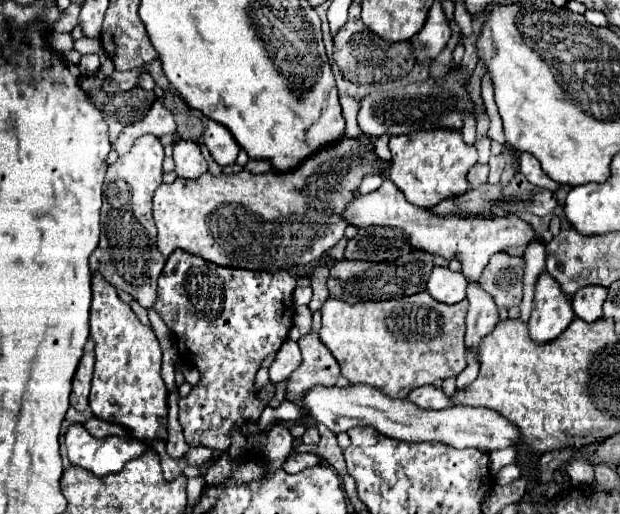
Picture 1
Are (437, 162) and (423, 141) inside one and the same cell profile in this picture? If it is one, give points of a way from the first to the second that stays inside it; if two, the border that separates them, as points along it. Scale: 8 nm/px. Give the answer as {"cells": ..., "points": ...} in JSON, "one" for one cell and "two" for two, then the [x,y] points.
{"cells":"one","points":[[431,149]]}

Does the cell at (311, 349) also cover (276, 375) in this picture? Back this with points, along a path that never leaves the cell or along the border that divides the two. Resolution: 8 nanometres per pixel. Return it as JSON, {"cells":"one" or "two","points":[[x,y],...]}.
{"cells":"two","points":[[286,381],[288,381],[288,378],[290,378],[290,376],[298,369],[298,366],[300,366],[301,364],[301,350],[298,343]]}

